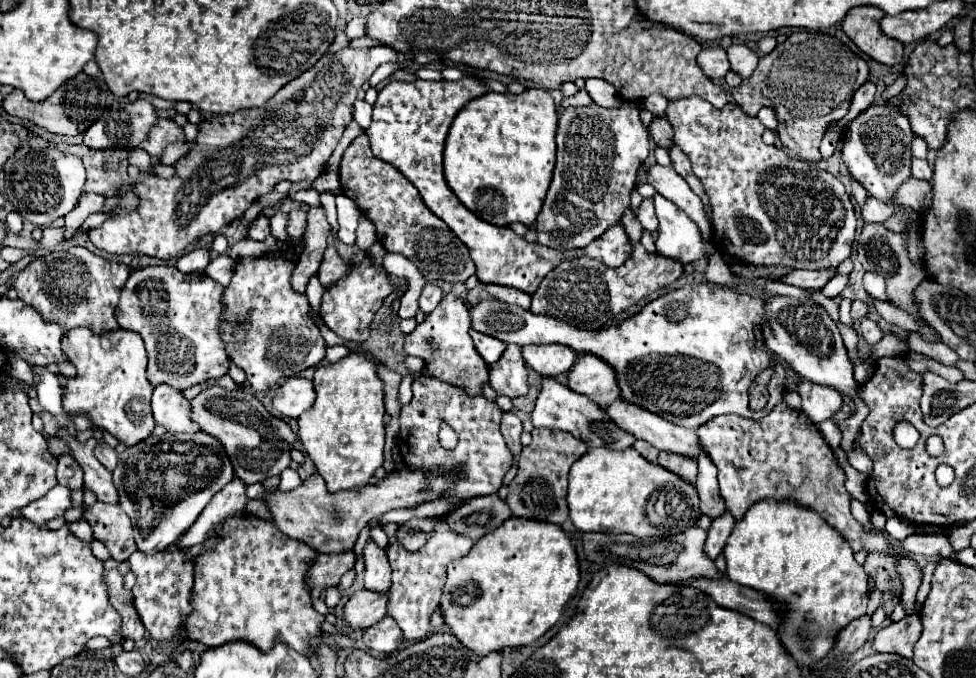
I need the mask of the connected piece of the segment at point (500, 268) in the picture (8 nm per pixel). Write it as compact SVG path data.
M463 76L457 82L439 80L439 82L427 82L427 80L413 80L413 82L389 82L385 88L379 90L379 98L373 106L373 122L367 128L367 136L371 142L373 154L397 168L421 194L427 208L439 216L469 248L469 254L477 266L477 278L483 284L501 284L519 288L527 294L533 294L539 286L539 282L557 268L563 260L571 260L575 256L589 256L597 258L603 264L617 268L621 266L629 252L629 238L621 224L611 226L605 234L595 238L593 244L581 250L565 250L563 254L559 250L551 250L549 246L539 246L527 242L523 236L517 236L511 228L497 228L489 222L483 222L481 218L475 218L471 210L467 210L459 198L451 194L451 188L447 186L447 180L443 178L443 150L445 150L445 136L449 134L449 128L453 124L453 118L457 112L477 96L483 96L487 92L487 84L473 76Z

